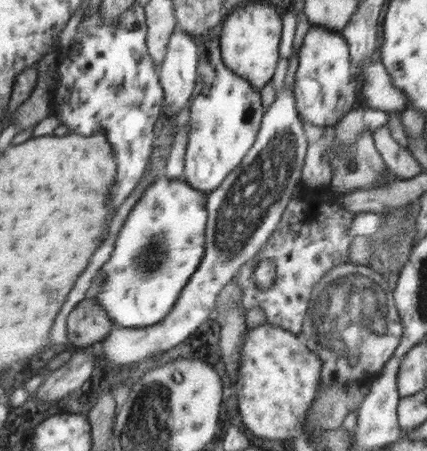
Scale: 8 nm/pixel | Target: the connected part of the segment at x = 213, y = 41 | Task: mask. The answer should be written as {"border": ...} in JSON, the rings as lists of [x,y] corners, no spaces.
{"border":[[[214,31],[200,42],[203,46],[199,50],[198,76],[202,79],[203,87],[191,105],[188,122],[190,135],[182,179],[208,194],[217,189],[245,161],[258,133],[263,108],[260,100],[262,94],[254,91],[252,83],[246,78],[226,66],[220,32]]]}

